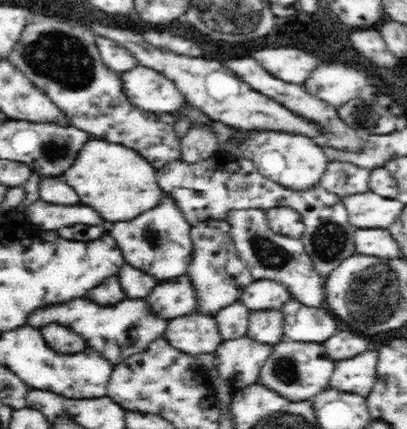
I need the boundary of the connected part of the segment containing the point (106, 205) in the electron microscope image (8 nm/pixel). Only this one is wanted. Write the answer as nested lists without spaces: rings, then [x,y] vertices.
[[[88,141],[78,153],[78,161],[64,172],[64,181],[78,193],[80,205],[90,205],[104,221],[130,221],[162,201],[162,188],[156,183],[157,170],[136,151],[108,141]]]

